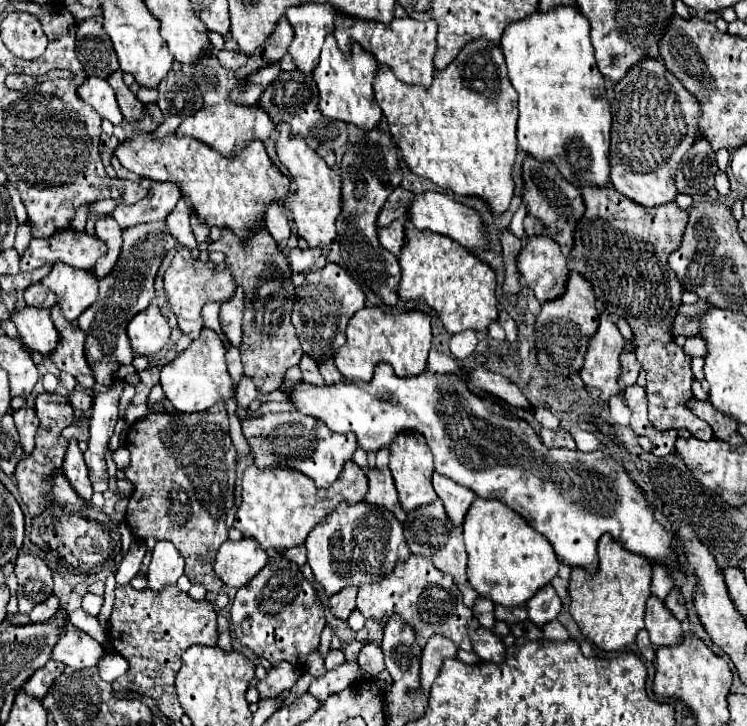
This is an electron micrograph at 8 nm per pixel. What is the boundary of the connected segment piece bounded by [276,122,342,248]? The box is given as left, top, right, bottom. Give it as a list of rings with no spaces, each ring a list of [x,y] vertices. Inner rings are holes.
[[[286,122],[276,124],[278,140],[276,154],[282,166],[286,166],[294,190],[284,198],[286,210],[292,212],[298,234],[308,242],[310,248],[328,246],[336,238],[336,216],[340,214],[340,174],[334,168],[328,168],[324,158],[316,150],[312,150],[304,138],[294,136]]]

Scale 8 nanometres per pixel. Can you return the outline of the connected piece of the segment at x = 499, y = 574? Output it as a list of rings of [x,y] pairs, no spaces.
[[[476,498],[468,508],[462,530],[468,552],[468,582],[494,604],[524,606],[558,572],[560,562],[550,542],[502,502]]]

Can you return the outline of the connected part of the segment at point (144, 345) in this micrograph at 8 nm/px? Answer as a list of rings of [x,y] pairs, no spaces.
[[[150,304],[146,310],[136,314],[132,322],[128,322],[128,338],[134,354],[154,356],[170,342],[168,318],[158,306]]]

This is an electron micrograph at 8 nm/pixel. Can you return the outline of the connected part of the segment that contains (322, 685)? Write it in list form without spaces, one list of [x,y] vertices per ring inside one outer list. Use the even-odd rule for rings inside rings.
[[[346,660],[342,666],[336,666],[336,668],[328,670],[324,676],[316,678],[310,684],[308,692],[314,698],[318,698],[320,702],[324,702],[330,694],[338,694],[344,688],[352,686],[358,680],[358,676],[360,676],[360,664],[358,664],[358,660],[352,660],[352,662]]]

